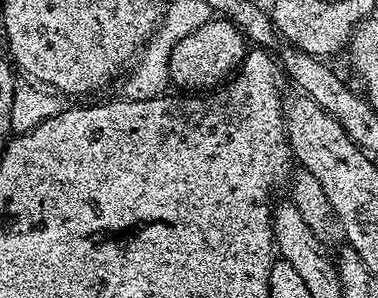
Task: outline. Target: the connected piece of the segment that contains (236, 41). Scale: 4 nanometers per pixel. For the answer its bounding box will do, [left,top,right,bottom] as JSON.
[168,19,245,91]

